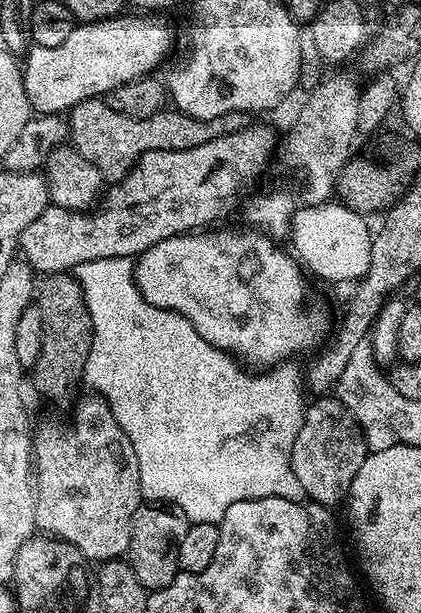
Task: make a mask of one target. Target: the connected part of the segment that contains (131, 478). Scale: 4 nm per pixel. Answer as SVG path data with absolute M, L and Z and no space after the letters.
M87 395L68 425L43 425L34 430L33 476L35 524L44 534L71 545L94 563L126 554L133 515L145 498L133 443L102 397Z

